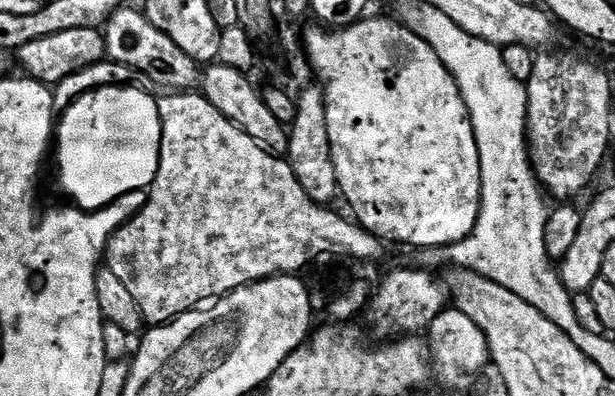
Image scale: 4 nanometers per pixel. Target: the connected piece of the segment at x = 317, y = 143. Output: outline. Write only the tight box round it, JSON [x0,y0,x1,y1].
[287,88,338,207]

